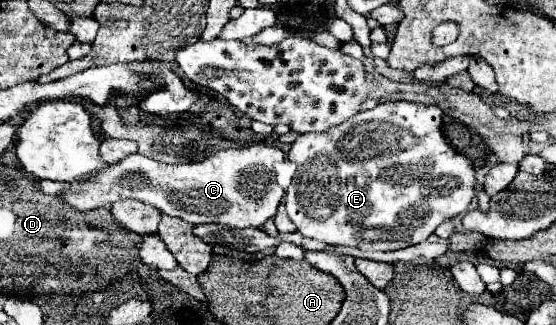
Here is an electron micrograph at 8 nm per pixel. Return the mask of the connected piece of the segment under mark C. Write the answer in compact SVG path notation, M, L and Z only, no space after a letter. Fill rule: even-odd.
M252 144L252 146L244 146L244 148L224 148L224 150L214 152L212 156L206 156L204 160L190 162L190 164L174 164L174 166L162 164L162 162L146 158L142 154L130 154L128 158L122 158L116 164L104 166L104 170L100 170L100 174L96 174L96 178L68 182L68 190L64 190L60 194L60 200L74 210L88 212L88 210L96 210L102 206L110 206L118 200L130 198L130 200L150 204L150 206L158 208L162 214L182 218L190 224L214 222L214 224L222 224L222 226L230 226L230 228L248 228L248 226L260 228L266 220L274 218L276 208L284 196L284 190L278 186L276 174L274 174L274 164L278 160L280 162L284 160L282 150L264 146L264 144Z

